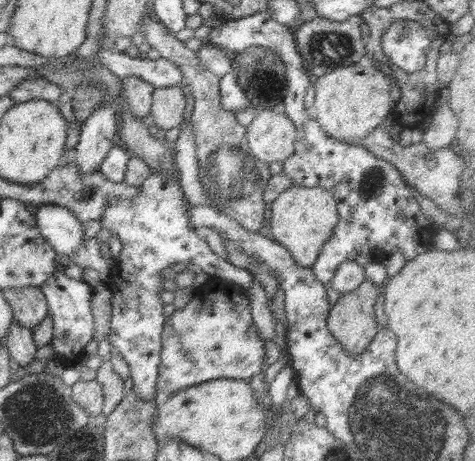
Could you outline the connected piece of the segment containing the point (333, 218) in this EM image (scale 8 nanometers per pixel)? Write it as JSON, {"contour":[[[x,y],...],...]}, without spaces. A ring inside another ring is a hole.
{"contour":[[[293,184],[271,203],[272,214],[268,227],[272,231],[274,240],[289,250],[298,265],[310,268],[338,224],[338,206],[335,198],[323,188],[306,188]]]}

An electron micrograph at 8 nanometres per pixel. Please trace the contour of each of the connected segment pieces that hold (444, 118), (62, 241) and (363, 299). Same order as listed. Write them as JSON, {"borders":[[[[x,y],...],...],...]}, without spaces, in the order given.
{"borders":[[[[443,87],[440,91],[437,107],[432,114],[432,120],[428,127],[424,129],[422,141],[427,148],[440,149],[448,148],[455,142],[458,122],[456,116],[450,110],[447,101],[449,100],[449,90]]],[[[37,205],[35,214],[40,234],[58,252],[73,259],[79,244],[84,242],[85,230],[75,215],[59,205]]],[[[366,279],[356,290],[341,294],[337,302],[329,310],[329,317],[327,318],[328,330],[342,345],[345,352],[352,356],[364,354],[364,350],[369,347],[379,331],[376,315],[374,314],[374,304],[376,304],[376,297],[380,291],[378,285]]]]}

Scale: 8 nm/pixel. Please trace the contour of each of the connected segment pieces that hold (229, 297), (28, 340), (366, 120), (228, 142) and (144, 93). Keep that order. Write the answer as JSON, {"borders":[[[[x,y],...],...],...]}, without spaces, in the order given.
{"borders":[[[[213,276],[206,286],[200,285],[195,288],[191,301],[181,309],[176,308],[163,325],[160,354],[162,362],[158,369],[159,377],[155,388],[157,393],[154,400],[157,404],[164,402],[167,397],[172,396],[178,390],[218,378],[229,378],[246,381],[254,389],[255,397],[261,403],[264,414],[272,417],[268,412],[273,407],[268,399],[269,394],[266,394],[268,384],[263,380],[264,372],[262,371],[266,356],[264,346],[266,340],[261,337],[261,333],[254,324],[248,292],[243,287],[235,285],[232,281]]],[[[12,319],[8,336],[5,338],[5,346],[10,353],[14,367],[21,369],[32,363],[35,359],[38,347],[32,339],[33,331],[19,325],[16,319]]],[[[356,63],[346,65],[314,79],[316,101],[312,107],[314,118],[327,135],[338,142],[362,146],[371,130],[382,125],[391,115],[395,104],[390,97],[392,77],[386,77],[377,65],[362,66]]],[[[148,15],[143,19],[144,41],[158,51],[160,57],[172,61],[179,68],[194,98],[191,120],[196,138],[197,160],[200,165],[199,179],[204,190],[215,202],[212,207],[217,211],[220,208],[221,213],[237,221],[244,229],[258,232],[265,224],[266,203],[263,201],[263,192],[271,179],[268,164],[252,155],[245,136],[246,127],[237,122],[234,113],[221,106],[219,94],[221,78],[204,69],[199,64],[196,51],[170,35],[170,30],[164,24]]],[[[128,76],[122,79],[122,90],[123,99],[126,99],[130,113],[134,113],[134,117],[142,119],[151,114],[155,90],[152,85],[136,76]]]]}

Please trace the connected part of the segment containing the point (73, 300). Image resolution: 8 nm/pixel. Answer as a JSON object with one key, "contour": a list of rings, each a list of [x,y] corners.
{"contour":[[[55,270],[46,282],[39,286],[44,293],[48,305],[48,314],[52,317],[53,335],[51,346],[56,355],[56,360],[68,360],[70,364],[74,362],[84,363],[86,361],[85,346],[93,340],[95,332],[95,322],[91,309],[93,290],[91,286],[83,280],[78,281],[70,278],[64,270]]]}

